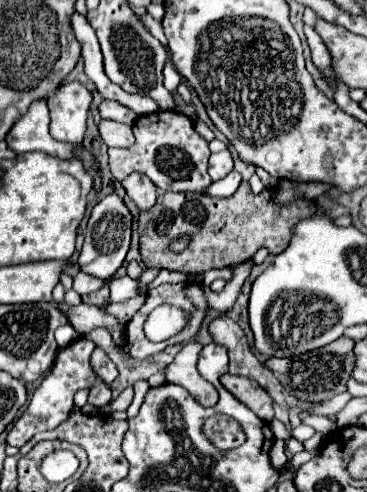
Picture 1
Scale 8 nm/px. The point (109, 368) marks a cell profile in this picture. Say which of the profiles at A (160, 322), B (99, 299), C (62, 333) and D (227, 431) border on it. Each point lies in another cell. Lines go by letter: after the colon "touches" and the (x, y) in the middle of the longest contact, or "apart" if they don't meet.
A: apart
B: apart
C: apart
D: apart

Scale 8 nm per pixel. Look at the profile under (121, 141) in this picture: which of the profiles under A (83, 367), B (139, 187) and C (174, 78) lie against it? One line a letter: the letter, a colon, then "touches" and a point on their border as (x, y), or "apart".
A: apart
B: apart
C: apart

